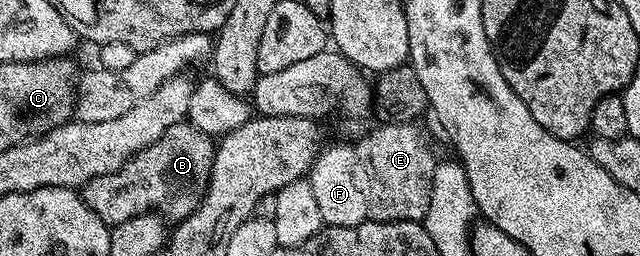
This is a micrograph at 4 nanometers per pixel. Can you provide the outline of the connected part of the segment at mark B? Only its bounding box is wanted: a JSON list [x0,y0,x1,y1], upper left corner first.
[81,120,216,227]

